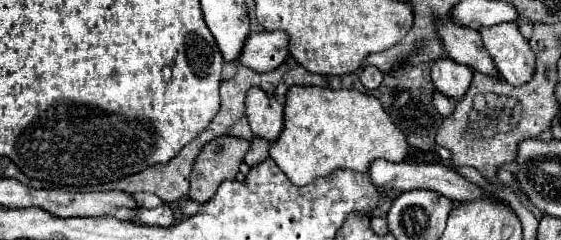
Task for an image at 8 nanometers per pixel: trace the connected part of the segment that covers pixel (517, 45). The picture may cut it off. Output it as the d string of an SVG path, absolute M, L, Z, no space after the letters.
M517 21L501 23L495 27L485 27L485 29L479 29L479 33L481 33L485 49L493 57L495 67L503 81L507 81L511 85L525 85L527 81L531 81L531 77L535 73L535 53L531 49L529 41L519 33Z

